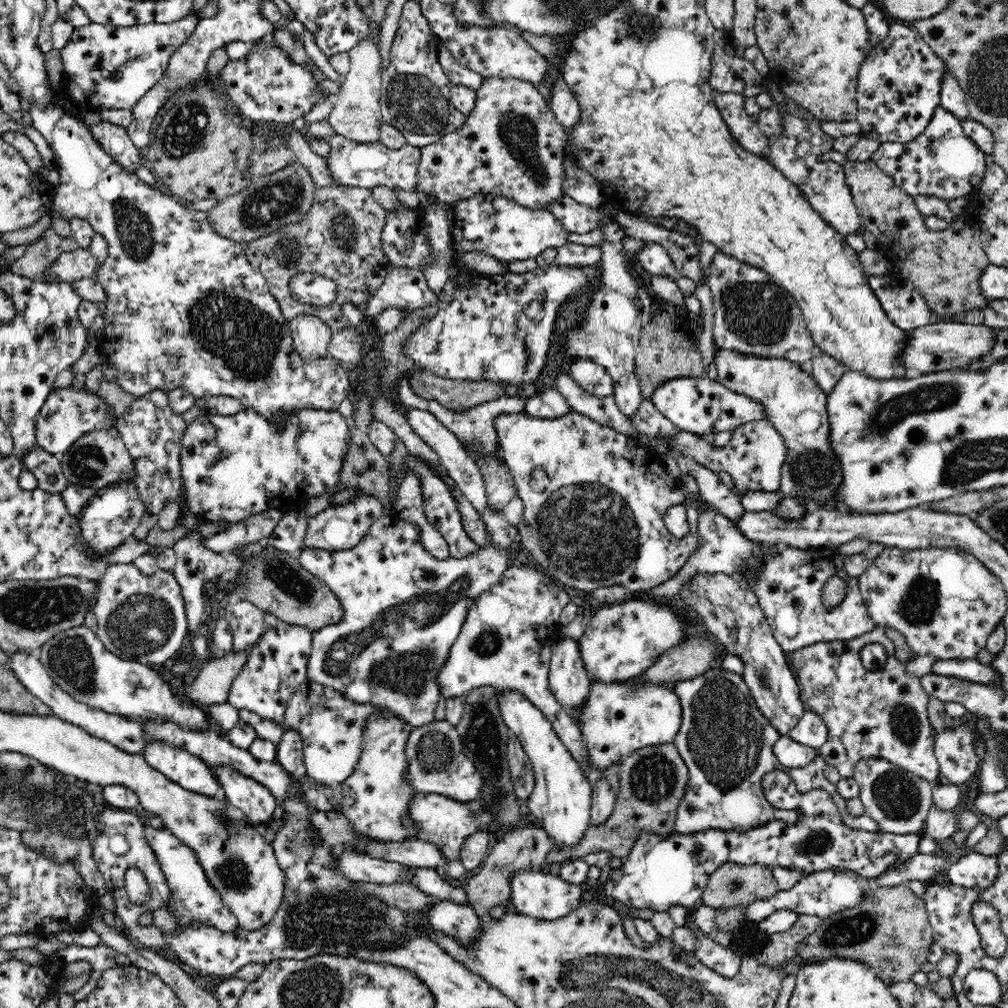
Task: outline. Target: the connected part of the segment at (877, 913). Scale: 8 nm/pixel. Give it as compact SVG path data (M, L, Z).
M907 886L874 887L866 896L866 900L856 908L836 912L828 919L824 919L821 926L809 935L800 945L798 955L806 960L806 964L826 962L826 960L846 959L854 960L874 968L878 976L888 986L912 981L914 974L921 970L927 961L933 940L933 929L925 908L925 902Z

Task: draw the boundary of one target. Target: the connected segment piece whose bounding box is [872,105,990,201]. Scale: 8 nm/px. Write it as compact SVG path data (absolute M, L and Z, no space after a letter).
M938 105L928 126L907 143L881 143L872 159L908 195L934 195L950 201L967 197L980 186L990 157L964 134L963 120Z

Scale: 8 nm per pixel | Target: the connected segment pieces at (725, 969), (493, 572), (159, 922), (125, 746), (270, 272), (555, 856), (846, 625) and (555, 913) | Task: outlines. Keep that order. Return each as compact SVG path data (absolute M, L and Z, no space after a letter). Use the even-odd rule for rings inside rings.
M687 923L685 926L695 932L695 936L697 936L697 950L694 952L697 960L721 976L733 978L738 975L742 954L710 940L695 924Z
M401 403L398 408L420 439L440 456L441 464L455 481L457 488L480 513L489 534L489 543L476 554L470 554L464 559L449 557L439 560L424 549L418 526L410 521L402 521L392 510L388 515L374 521L355 548L340 551L308 548L297 557L304 569L330 587L343 608L343 615L338 624L331 624L313 632L306 678L342 692L346 699L354 703L387 708L413 727L419 727L435 721L434 709L441 697L436 678L450 654L452 644L460 634L469 608L483 592L500 582L504 571L512 563L512 557L509 555L510 544L519 532L516 526L504 518L503 511L496 511L488 505L480 469L466 455L461 440L430 412L412 409Z
M144 824L144 837L150 844L149 847L156 853L156 859L162 867L166 883L170 885L171 898L165 902L162 909L152 913L154 915L154 926L165 934L176 934L178 930L190 926L192 922L203 924L203 926L210 924L223 932L238 930L237 917L228 909L228 906L225 906L220 893L208 881L194 849L184 844L166 827L154 829L150 824Z
M18 651L9 655L9 665L17 676L17 679L36 696L41 702L48 705L56 717L60 717L66 722L82 727L88 734L99 739L104 739L110 744L116 745L116 748L124 750L124 752L132 754L143 754L145 745L144 731L142 725L138 723L137 719L125 718L120 715L108 714L102 710L92 708L88 704L77 702L72 696L68 695L66 691L62 690L50 675L46 672L46 667L42 665L42 661L38 653L26 653Z
M338 184L317 187L314 190L314 202L306 213L300 223L293 223L268 236L251 240L243 253L250 264L264 275L288 323L300 314L311 314L321 318L332 332L344 330L350 322L342 316L342 304L345 301L352 302L356 311L384 284L389 266L380 236L388 213L372 197L369 189ZM298 272L317 272L334 279L338 285L335 302L328 307L311 307L293 299L289 282Z
M674 743L644 746L632 752L618 764L619 791L612 814L602 824L590 822L578 844L571 847L554 845L545 860L559 865L573 857L583 857L591 852L610 852L616 858L628 856L639 832L668 838L675 832L675 818L679 802L684 798L689 772Z
M780 544L778 545L778 553L780 554L776 558L769 558L766 564L764 564L763 570L756 576L752 588L758 597L761 609L767 617L768 624L772 627L777 643L787 654L798 649L803 649L804 647L812 646L814 643L819 643L820 641L852 640L877 627L872 617L868 614L866 605L862 600L858 577L846 575L844 560L836 552L835 548L799 549ZM832 576L845 578L845 582L847 582L846 592L840 604L828 609L828 607L822 605L820 596L822 596L824 582L828 582L828 578L832 578Z
M540 870L516 871L510 877L512 904L519 914L539 920L560 920L580 907L580 885L566 882L556 871L542 873Z

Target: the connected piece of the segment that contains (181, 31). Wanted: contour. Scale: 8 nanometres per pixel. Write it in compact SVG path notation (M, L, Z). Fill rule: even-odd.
M194 13L172 23L151 23L129 27L88 24L74 27L70 40L61 48L64 70L62 88L76 102L87 102L90 110L131 109L164 76L170 57L178 47L195 31L199 22Z

